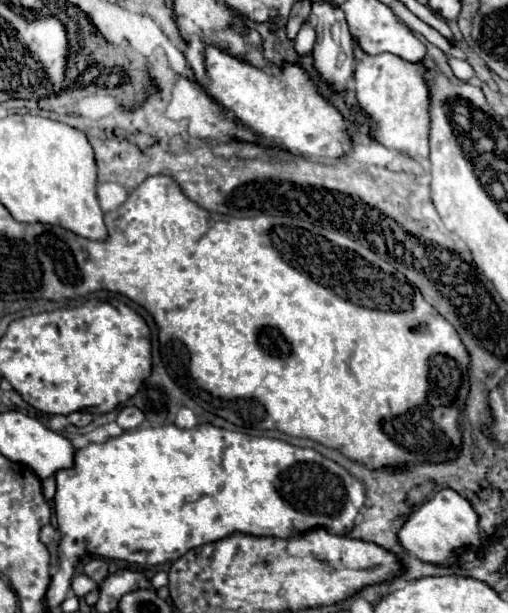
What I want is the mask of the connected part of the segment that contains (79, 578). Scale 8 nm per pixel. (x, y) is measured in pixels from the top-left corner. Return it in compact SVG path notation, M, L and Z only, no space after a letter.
M77 574L75 578L73 578L73 582L71 582L71 590L73 590L73 594L77 594L77 596L85 596L87 592L91 592L91 590L95 590L97 588L97 582L93 580L93 578L89 578L87 574Z

